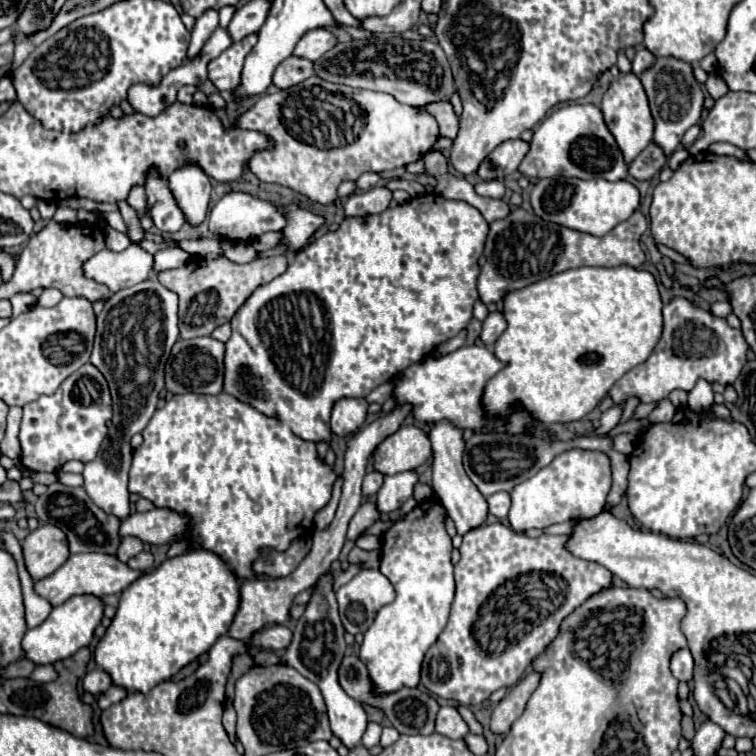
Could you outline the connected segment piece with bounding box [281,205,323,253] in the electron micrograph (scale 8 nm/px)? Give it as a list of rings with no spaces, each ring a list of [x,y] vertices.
[[[291,205],[289,209],[281,207],[285,217],[287,217],[287,227],[283,229],[285,239],[281,243],[285,243],[289,247],[291,253],[295,253],[297,249],[301,249],[307,239],[323,225],[323,217],[313,215],[305,209],[299,209],[297,205]]]

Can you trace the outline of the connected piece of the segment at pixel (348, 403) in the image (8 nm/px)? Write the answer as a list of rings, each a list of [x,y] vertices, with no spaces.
[[[341,399],[333,407],[331,429],[335,435],[353,435],[367,419],[369,403],[365,399]]]

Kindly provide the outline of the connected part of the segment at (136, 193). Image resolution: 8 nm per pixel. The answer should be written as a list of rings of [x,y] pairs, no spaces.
[[[133,187],[133,191],[129,193],[129,199],[127,199],[127,203],[129,203],[129,205],[135,209],[135,211],[141,211],[141,209],[145,207],[145,203],[147,203],[143,187]]]

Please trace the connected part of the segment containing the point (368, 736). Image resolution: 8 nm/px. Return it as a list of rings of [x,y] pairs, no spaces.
[[[369,723],[367,729],[365,729],[365,733],[363,733],[361,743],[369,749],[373,745],[379,745],[379,737],[381,737],[381,725],[379,723]]]

